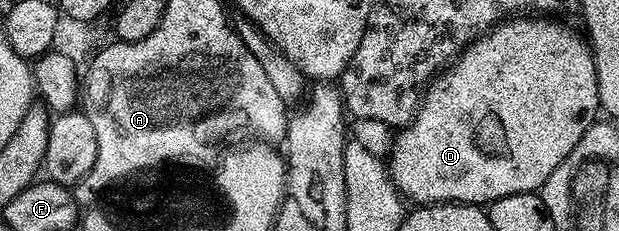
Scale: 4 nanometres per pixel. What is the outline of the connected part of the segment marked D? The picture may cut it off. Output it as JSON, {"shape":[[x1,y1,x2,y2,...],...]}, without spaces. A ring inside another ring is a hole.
{"shape":[[509,17,497,23,491,31,484,32,480,38,472,40,472,42,456,56,451,66,449,66,443,73,437,74,436,78,428,84,421,98,420,107,416,111,416,115,412,118,412,122,409,123,407,127,399,128,399,130,395,132,392,140,391,152,386,159,386,166,392,184,396,186,396,190,400,192,401,196,403,196,405,200,411,201,411,199,413,199,413,204,416,205,431,205,434,203,471,203,473,205,487,205,496,199,510,197,514,193,526,193,527,191,531,191,533,193,539,192,540,187,546,181,548,176,550,176,550,173,554,172,554,169,558,168,558,165,562,165,564,159,567,159,573,149,575,149,575,146,578,145,579,141,582,139,582,135,586,133,587,127,597,121,598,112,601,110,600,94,598,93,598,77,596,76,596,62,592,56,592,49,589,40,585,38,581,32,580,36,574,28,567,27,564,23,567,22,561,21,556,17]]}

